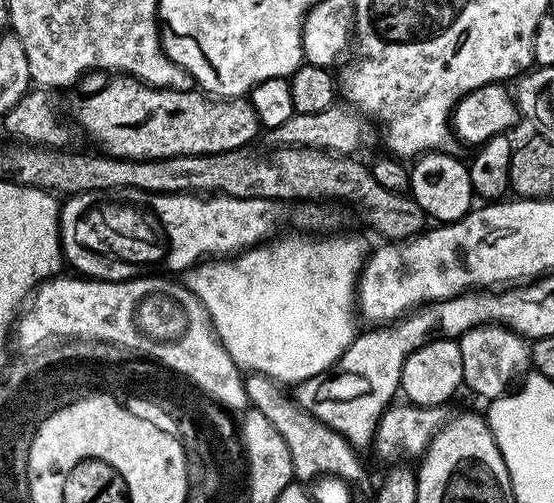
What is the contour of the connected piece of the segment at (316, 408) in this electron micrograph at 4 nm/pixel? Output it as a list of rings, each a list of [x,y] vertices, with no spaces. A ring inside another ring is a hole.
[[[458,298],[427,305],[389,325],[366,329],[370,331],[363,335],[361,332],[327,374],[297,384],[298,404],[324,425],[339,431],[355,449],[363,449],[369,443],[371,446],[376,439],[378,422],[399,394],[402,362],[432,339],[457,341],[466,332],[468,323],[456,321],[454,309],[458,311]]]

